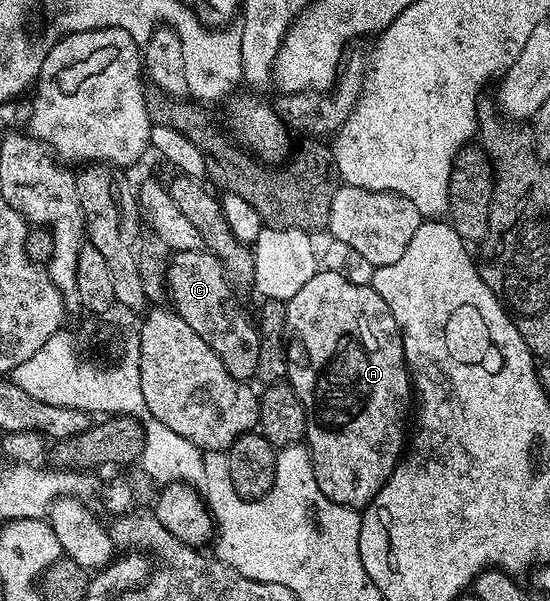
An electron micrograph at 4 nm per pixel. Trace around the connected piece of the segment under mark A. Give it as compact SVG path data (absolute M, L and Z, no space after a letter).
M318 270L309 282L304 283L303 288L299 290L294 297L289 299L285 305L285 326L297 341L291 344L291 359L287 364L288 383L297 386L305 376L305 364L313 364L317 371L317 393L313 396L313 405L310 403L305 417L305 435L304 443L309 450L309 456L313 459L313 469L315 470L315 482L319 482L319 490L327 494L340 504L346 504L349 508L358 510L364 509L366 504L370 504L375 498L375 494L385 485L387 478L392 474L393 467L403 455L403 449L407 444L407 432L405 436L405 415L411 412L411 377L409 375L409 366L405 362L405 351L401 341L401 331L383 298L368 283L356 284L353 280L348 280L345 276L340 276L337 272L324 272Z

